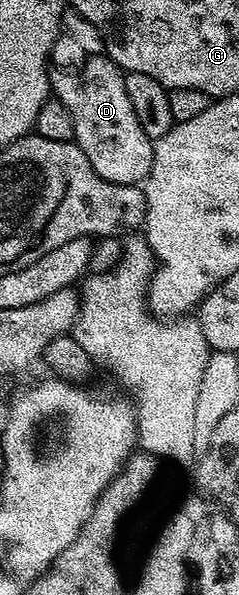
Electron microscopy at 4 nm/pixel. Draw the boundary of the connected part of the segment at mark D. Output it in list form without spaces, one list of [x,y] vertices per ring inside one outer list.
[[[91,56],[86,59],[80,74],[66,74],[63,70],[52,69],[51,89],[54,97],[65,108],[69,108],[69,116],[73,116],[75,129],[74,143],[85,152],[89,164],[93,164],[93,172],[113,184],[129,184],[134,186],[146,179],[147,173],[153,168],[153,152],[155,143],[152,138],[145,136],[141,123],[133,113],[133,104],[129,104],[129,95],[125,92],[124,71],[120,70],[110,58],[106,56]]]

